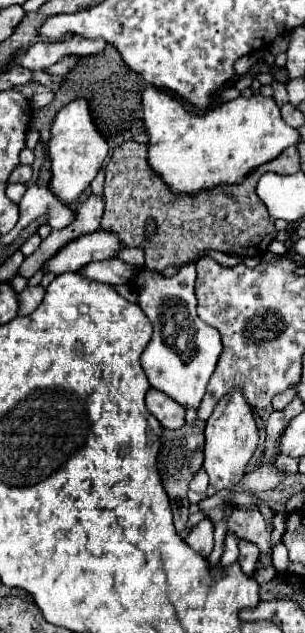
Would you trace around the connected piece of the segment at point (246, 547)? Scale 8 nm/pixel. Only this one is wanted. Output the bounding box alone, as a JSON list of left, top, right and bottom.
[239,540,259,576]

